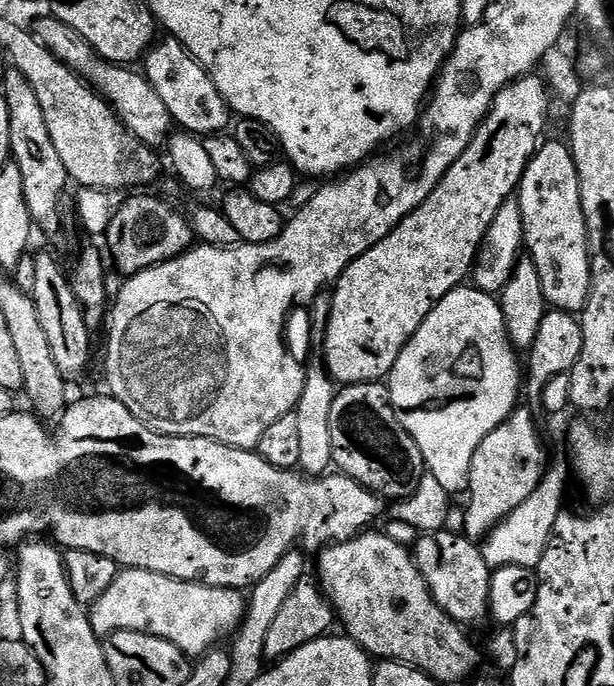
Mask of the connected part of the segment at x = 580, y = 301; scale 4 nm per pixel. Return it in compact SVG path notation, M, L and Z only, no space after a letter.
M552 140L549 144L541 143L537 147L536 153L529 160L526 170L520 179L520 187L518 189L518 199L520 202L520 210L522 212L522 226L524 227L524 248L527 255L531 256L534 266L538 268L538 279L542 282L542 294L544 295L544 303L549 309L556 309L562 312L579 314L583 312L588 295L592 289L592 255L588 253L588 231L586 230L586 218L582 214L582 200L580 191L578 190L578 170L576 163L572 157L571 147L567 143Z

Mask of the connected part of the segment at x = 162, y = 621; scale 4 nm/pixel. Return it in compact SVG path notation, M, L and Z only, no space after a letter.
M125 568L117 571L114 582L110 582L106 594L98 598L90 606L88 617L94 626L97 636L107 638L112 632L130 630L145 632L151 636L162 638L166 642L174 642L178 650L182 650L189 658L199 658L205 652L211 652L217 647L220 639L231 637L244 619L246 596L243 591L234 588L211 588L194 580L179 580L166 574L154 574L150 570Z

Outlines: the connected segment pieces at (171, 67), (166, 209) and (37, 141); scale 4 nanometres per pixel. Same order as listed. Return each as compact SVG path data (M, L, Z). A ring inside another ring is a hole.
M164 38L153 44L142 61L142 71L150 86L158 90L177 129L201 138L223 133L227 129L224 127L228 124L230 109L222 94L218 94L218 86L214 86L208 71L177 40Z
M132 196L124 205L112 213L112 221L106 233L108 248L116 268L125 277L145 272L155 264L165 264L176 256L181 256L194 244L194 233L187 215L171 208L156 196Z
M10 70L2 82L2 88L2 98L10 110L11 159L22 170L22 186L26 190L32 223L46 235L56 236L64 220L60 213L64 208L64 191L70 188L66 166L62 166L62 158L58 158L58 149L50 138L50 129L46 127L46 117L42 114L38 94L34 94L34 86L30 86L30 82L20 72Z

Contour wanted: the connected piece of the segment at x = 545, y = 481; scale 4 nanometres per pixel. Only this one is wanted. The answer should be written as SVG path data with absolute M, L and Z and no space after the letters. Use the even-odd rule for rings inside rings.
M556 468L550 469L549 472L547 469L541 475L540 485L534 490L534 494L530 494L530 498L526 498L522 506L515 508L505 520L500 521L483 537L482 551L489 569L495 570L506 566L535 569L546 550L546 542L554 530L554 522L565 508L564 476Z

